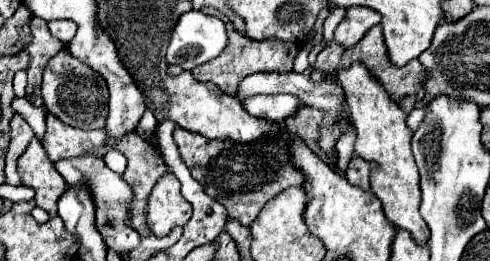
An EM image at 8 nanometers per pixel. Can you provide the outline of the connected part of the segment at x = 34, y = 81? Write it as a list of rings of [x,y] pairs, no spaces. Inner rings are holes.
[[[34,17],[32,19],[32,43],[28,45],[28,53],[30,53],[30,69],[28,69],[28,87],[26,87],[26,99],[40,107],[42,105],[42,95],[40,95],[40,83],[42,83],[42,71],[44,71],[44,63],[48,63],[48,59],[52,59],[52,55],[56,55],[56,51],[60,51],[64,45],[60,41],[56,41],[56,37],[50,35],[48,31],[48,23],[44,19]]]

